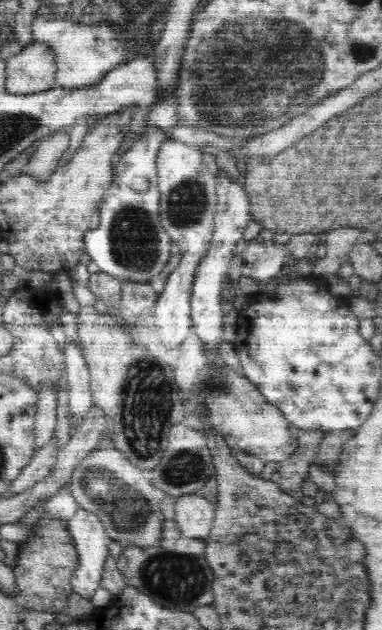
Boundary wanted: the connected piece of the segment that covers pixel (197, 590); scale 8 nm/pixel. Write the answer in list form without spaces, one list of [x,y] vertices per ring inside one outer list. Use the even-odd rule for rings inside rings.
[[[165,520],[162,525],[162,541],[154,547],[124,547],[117,561],[118,570],[124,574],[128,586],[135,587],[152,601],[168,609],[193,614],[196,608],[213,605],[214,574],[205,558],[204,539],[192,539],[182,535],[175,520]]]

